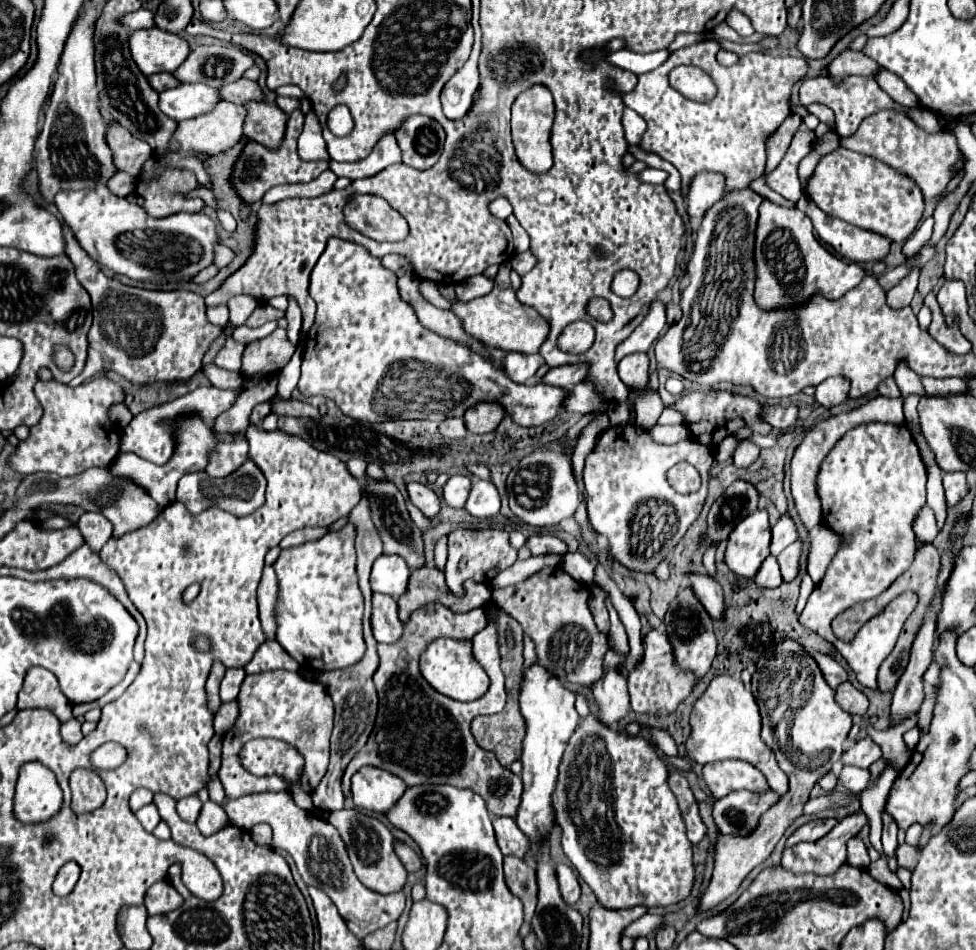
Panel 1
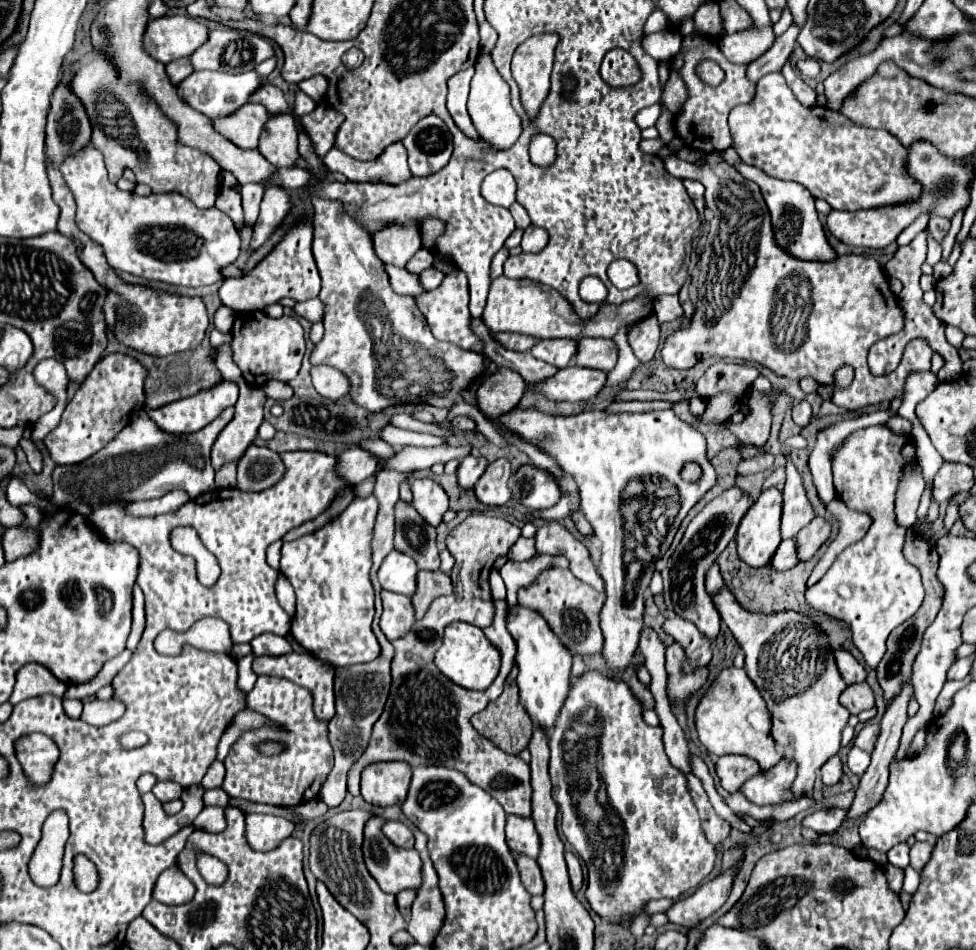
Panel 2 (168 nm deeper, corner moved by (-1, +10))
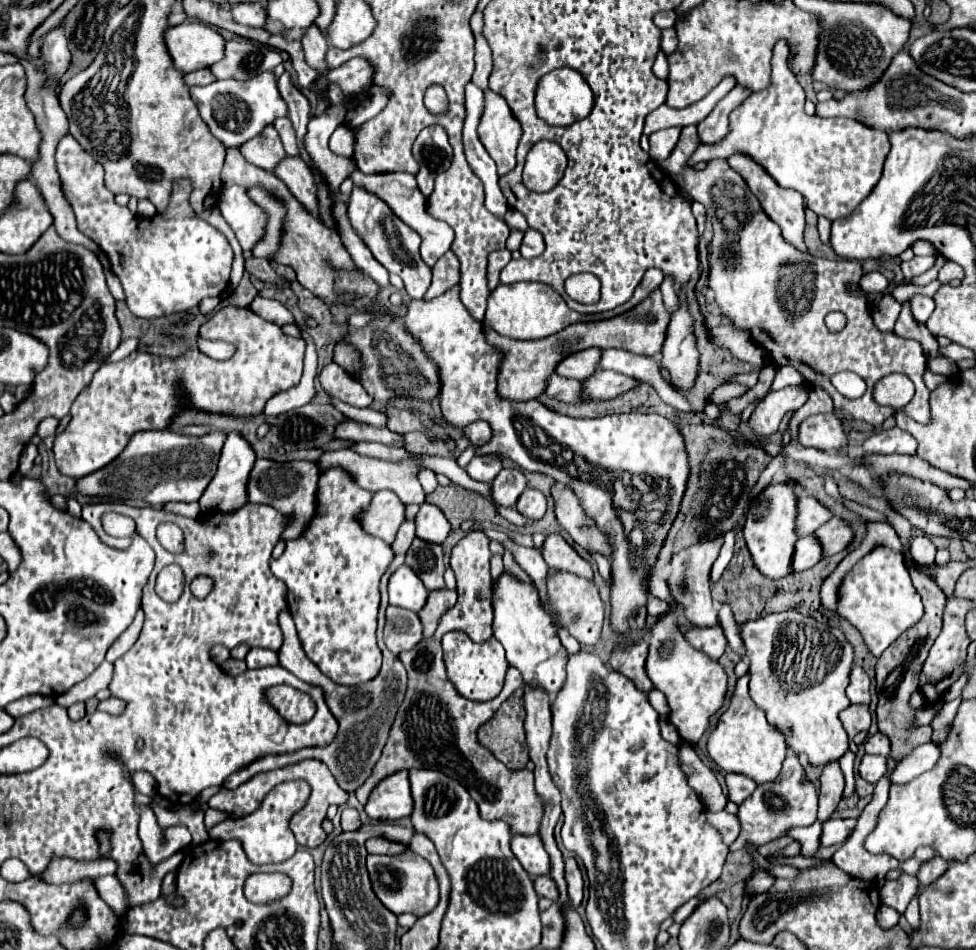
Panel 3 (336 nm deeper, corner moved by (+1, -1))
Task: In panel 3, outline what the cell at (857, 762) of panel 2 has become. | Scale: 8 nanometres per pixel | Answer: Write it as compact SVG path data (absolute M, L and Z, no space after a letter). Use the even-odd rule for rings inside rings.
M864 756L858 766L860 778L864 778L870 784L876 784L884 772L886 772L886 758L882 756Z

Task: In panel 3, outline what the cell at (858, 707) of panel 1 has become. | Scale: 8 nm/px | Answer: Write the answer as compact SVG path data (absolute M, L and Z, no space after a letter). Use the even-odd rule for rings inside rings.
M852 704L846 710L840 712L840 722L844 724L844 730L850 738L854 738L860 730L870 728L870 712L866 704Z

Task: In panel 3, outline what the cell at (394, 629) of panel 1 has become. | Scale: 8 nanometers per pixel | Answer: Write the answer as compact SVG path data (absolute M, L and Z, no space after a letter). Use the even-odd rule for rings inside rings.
M388 606L386 608L386 626L384 626L384 644L390 652L400 654L404 650L414 648L422 640L422 624L418 620L418 614Z

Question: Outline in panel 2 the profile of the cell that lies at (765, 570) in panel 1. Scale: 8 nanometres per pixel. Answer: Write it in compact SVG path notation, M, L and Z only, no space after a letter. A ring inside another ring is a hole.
M786 539L784 543L780 543L776 555L772 557L770 567L776 571L786 571L790 567L794 567L796 561L796 539Z

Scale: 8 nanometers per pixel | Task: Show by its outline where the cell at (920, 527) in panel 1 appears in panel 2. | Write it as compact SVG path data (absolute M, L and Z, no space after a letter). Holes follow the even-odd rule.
M910 471L900 481L896 493L895 514L902 527L914 525L922 491L924 491L924 479L918 475L918 471Z

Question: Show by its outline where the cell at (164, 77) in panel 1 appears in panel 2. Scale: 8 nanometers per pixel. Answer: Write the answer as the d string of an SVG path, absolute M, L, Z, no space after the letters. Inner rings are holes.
M178 59L165 66L166 73L173 84L178 84L180 81L184 81L192 71L192 63L190 59Z

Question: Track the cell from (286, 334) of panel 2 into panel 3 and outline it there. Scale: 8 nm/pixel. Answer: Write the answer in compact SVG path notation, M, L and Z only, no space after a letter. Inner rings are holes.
M226 306L202 326L202 330L214 330L214 338L230 342L236 352L228 360L212 360L200 350L186 352L184 356L170 360L170 358L160 358L152 356L146 352L132 352L130 356L122 358L120 362L114 364L104 364L100 370L94 374L90 386L86 392L82 392L76 402L72 404L70 410L70 422L64 428L62 434L56 436L54 440L54 458L56 466L62 474L72 476L72 478L82 478L90 472L96 472L104 468L112 458L116 458L130 436L138 430L162 430L168 426L170 418L178 412L180 404L188 398L190 404L196 410L208 410L208 412L234 412L234 414L260 414L264 410L264 404L268 398L274 394L288 390L300 382L302 376L302 360L304 360L304 350L306 342L304 338L292 338L286 336L280 326L262 320L258 314L252 310L242 310L242 308L232 308ZM180 390L186 392L186 396L180 396ZM76 424L76 426L72 426Z

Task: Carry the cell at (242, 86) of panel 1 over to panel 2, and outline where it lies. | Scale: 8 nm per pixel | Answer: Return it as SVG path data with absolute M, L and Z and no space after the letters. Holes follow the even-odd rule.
M268 83L262 85L262 87L256 91L256 95L250 97L250 101L264 105L270 113L288 113L288 111L290 111L290 105L288 105L284 93L282 93L278 87L268 85Z

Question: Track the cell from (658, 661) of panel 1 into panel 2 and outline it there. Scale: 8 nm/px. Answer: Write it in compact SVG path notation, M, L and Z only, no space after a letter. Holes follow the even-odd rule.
M674 617L674 619L666 619L664 629L674 637L674 641L678 641L686 655L688 655L688 669L694 669L696 665L708 665L712 659L712 641L704 635L700 635L698 627L692 621Z

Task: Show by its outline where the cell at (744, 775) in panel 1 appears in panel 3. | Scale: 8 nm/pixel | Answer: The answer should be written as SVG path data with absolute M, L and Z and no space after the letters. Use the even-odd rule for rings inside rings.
M730 772L730 774L726 774L726 786L728 786L728 800L742 804L754 792L756 782L744 774Z

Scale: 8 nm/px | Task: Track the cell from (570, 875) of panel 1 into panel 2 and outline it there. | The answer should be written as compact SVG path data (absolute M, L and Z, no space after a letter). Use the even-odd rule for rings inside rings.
M566 851L566 863L568 863L572 889L574 889L574 893L578 893L580 887L582 887L582 867L580 867L580 861L578 861L578 857L572 851Z

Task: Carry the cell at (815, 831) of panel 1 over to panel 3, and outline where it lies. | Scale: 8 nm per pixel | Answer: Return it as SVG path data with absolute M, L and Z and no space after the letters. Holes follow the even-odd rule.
M848 818L848 820L826 820L822 824L822 836L820 842L822 846L834 846L834 844L842 844L846 840L846 836L854 830L856 820Z

